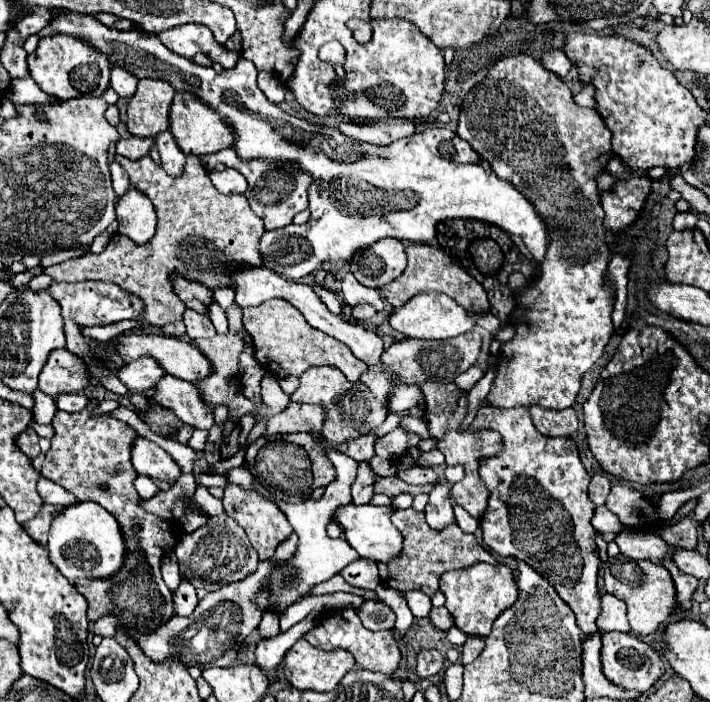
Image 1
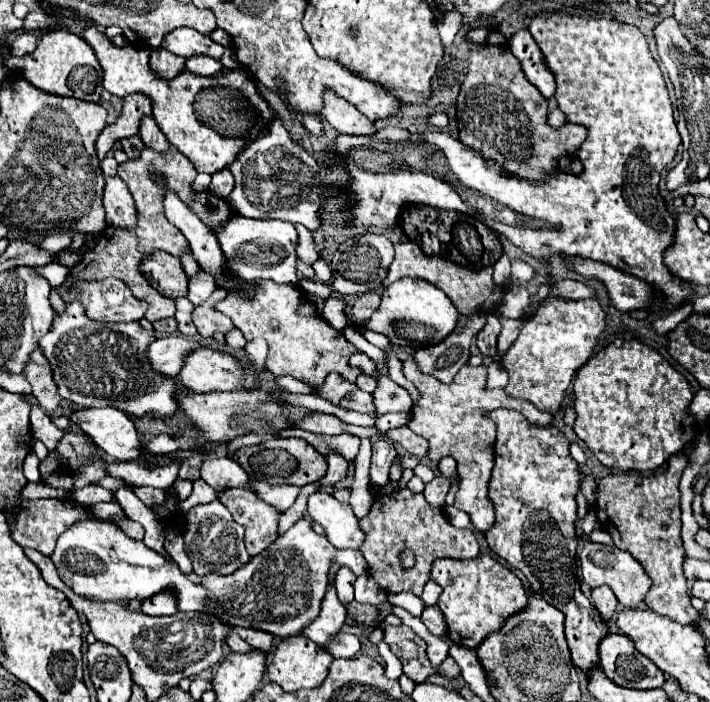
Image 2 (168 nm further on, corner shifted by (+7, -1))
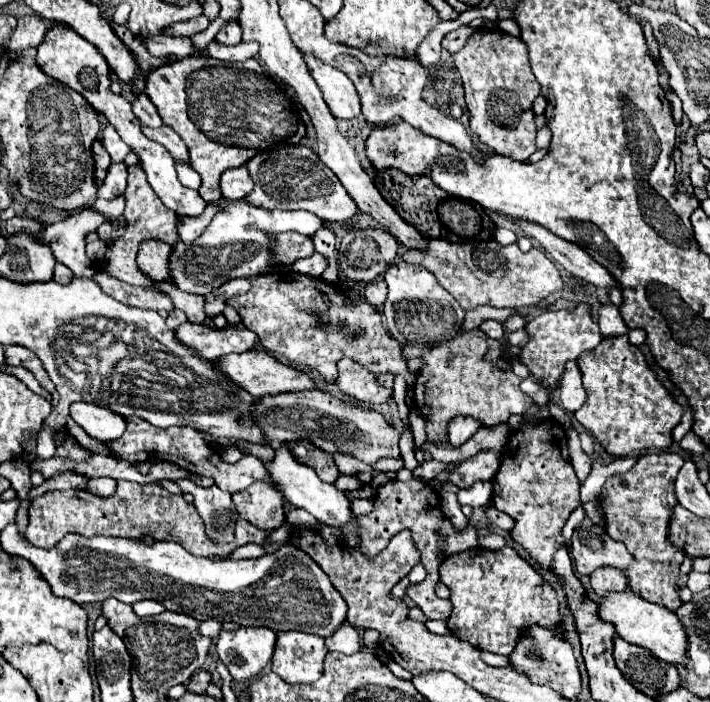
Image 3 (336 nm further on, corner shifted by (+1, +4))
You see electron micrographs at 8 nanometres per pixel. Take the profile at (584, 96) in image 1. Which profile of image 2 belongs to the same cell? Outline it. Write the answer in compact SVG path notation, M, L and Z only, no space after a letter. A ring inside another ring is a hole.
M551 97L551 99L549 99L549 125L553 125L553 127L561 127L563 123L566 123L566 117L559 111L555 99Z

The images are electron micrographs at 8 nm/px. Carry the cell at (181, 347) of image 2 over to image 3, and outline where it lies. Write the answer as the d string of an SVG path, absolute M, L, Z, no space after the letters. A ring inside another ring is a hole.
M185 322L179 328L175 328L175 338L205 360L217 360L229 352L251 350L257 342L257 336L243 324L217 330L209 324Z

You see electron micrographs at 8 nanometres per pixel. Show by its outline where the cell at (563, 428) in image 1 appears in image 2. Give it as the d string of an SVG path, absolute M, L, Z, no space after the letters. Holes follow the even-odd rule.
M413 357L403 361L403 373L407 379L413 381L413 385L419 391L419 399L411 409L409 429L415 435L429 441L427 457L431 461L439 461L445 455L455 457L455 461L459 463L457 473L461 477L461 485L455 495L455 507L467 511L471 517L471 523L481 533L489 531L495 523L493 505L487 497L487 483L489 483L491 469L493 469L493 453L489 449L489 443L496 440L497 430L497 425L489 419L489 413L499 407L515 409L515 411L521 411L533 425L539 425L539 427L549 425L553 417L549 413L539 411L535 405L529 405L529 401L509 397L503 387L499 387L499 389L485 387L485 383L487 383L487 367L485 365L471 367L469 363L465 363L449 385L441 383L433 375L421 373Z

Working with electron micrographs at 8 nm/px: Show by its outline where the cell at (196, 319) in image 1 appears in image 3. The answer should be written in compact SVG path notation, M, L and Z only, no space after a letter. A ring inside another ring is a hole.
M161 284L163 292L167 292L167 296L173 300L175 308L183 310L187 314L187 320L193 322L193 324L201 324L205 320L205 312L203 312L203 302L205 298L203 296L195 296L195 294L187 294L187 292L181 292L179 288L175 288L175 284Z

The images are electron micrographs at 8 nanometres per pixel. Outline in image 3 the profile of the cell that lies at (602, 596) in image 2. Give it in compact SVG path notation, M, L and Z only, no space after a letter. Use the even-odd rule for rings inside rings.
M613 566L597 568L589 578L597 596L605 596L607 592L623 592L627 588L627 578Z

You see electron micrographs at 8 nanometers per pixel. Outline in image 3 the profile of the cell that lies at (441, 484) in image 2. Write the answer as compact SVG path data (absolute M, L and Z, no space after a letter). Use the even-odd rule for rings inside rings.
M493 450L479 452L467 462L451 468L447 480L457 488L467 488L477 480L491 480L499 468L499 462L501 462L499 452L493 452Z

